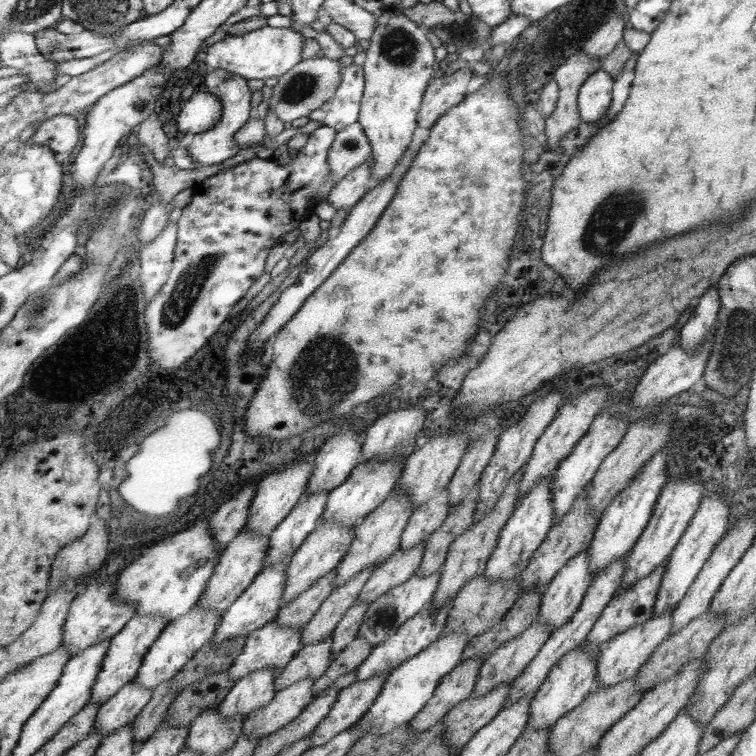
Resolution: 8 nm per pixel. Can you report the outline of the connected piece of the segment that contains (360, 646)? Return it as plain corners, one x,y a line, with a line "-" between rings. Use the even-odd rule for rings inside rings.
357,637
350,642
348,646
338,655
331,658
329,667
326,672
317,678
313,684
313,696
319,696
323,690
333,685
336,678
340,678
343,674
350,672
360,666
364,659
372,652
373,646
366,641

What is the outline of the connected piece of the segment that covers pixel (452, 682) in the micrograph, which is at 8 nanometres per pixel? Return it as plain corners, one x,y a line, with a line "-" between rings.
473,656
450,671
440,682
424,710
410,721
414,732
422,732
444,720
449,710
473,693
484,656

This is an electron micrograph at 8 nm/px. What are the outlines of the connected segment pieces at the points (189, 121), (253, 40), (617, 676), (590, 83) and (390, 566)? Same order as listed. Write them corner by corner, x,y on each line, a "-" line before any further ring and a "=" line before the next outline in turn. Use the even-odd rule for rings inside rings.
196,91
180,109
176,124
180,135
187,132
200,134
209,131
221,122
224,114
222,101
208,91
=
272,26
248,32
243,36
226,35
204,52
202,60
209,69
226,69
227,72
244,77
246,80
280,78
302,62
300,53
306,36
306,33
298,33
298,30
292,28
273,28
=
674,609
664,612
662,615
656,615
656,617
652,616
648,621
642,622
640,625
632,627
628,631
624,631
624,633
614,637
612,640
600,644
601,647
597,656
597,683
599,685
603,684
603,686
618,684
624,678
635,676
640,667
645,662
648,662
656,647
671,634
672,614
674,614
=
600,69
582,84
578,95
581,122
596,122
606,114
612,102
614,79
=
426,542
411,547
406,551
397,551
385,563
374,569
373,575
362,589
357,600
374,602
382,593
394,588
416,575
421,564

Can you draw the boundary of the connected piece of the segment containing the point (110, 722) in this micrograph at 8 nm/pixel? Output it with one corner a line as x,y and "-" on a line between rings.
132,680
100,706
95,730
101,734
102,739
110,736
114,731
133,722
150,699
151,690

